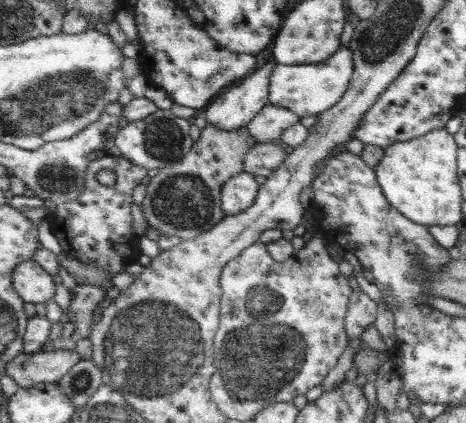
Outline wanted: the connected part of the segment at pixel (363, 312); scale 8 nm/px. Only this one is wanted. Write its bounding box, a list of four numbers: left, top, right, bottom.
[343,289,376,338]

